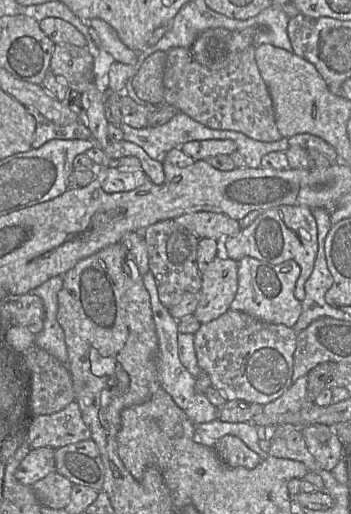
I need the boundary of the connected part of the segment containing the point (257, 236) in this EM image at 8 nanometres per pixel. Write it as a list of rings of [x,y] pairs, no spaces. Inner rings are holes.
[[[283,205],[263,211],[237,234],[217,240],[217,251],[221,251],[223,246],[228,257],[236,262],[246,256],[274,265],[294,260],[300,267],[294,296],[299,301],[305,298],[304,285],[313,271],[318,249],[317,224],[309,207]]]

